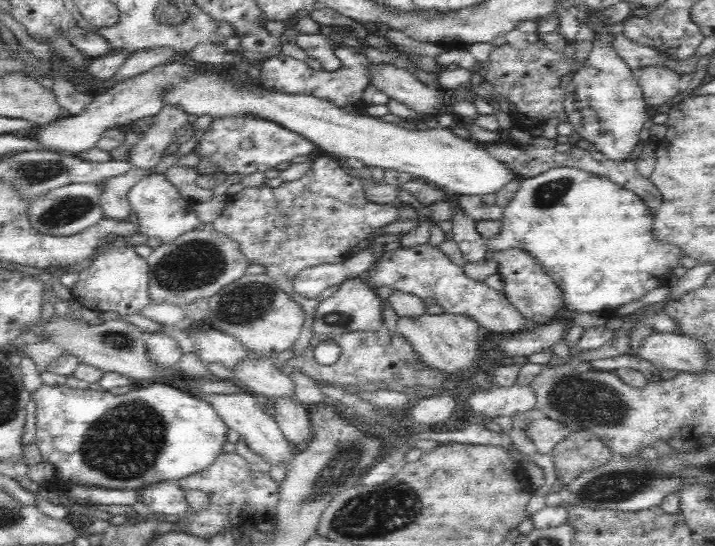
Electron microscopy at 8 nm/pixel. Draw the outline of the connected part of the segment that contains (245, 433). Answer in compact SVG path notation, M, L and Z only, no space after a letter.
M250 392L218 395L215 393L204 393L200 395L200 397L211 404L215 412L220 416L220 419L222 419L230 429L238 432L240 437L244 438L246 444L248 444L256 454L267 458L267 461L271 462L271 464L276 464L276 462L280 462L280 460L290 462L292 456L295 454L296 448L284 438L275 418L267 413L266 408L254 400Z

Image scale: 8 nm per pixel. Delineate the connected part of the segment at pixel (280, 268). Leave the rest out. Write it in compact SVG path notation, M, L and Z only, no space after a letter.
M329 154L320 156L314 160L308 171L298 180L288 184L282 184L278 188L262 184L259 187L246 188L228 197L222 210L222 214L213 222L216 232L226 235L240 245L244 256L248 257L251 264L265 264L267 275L275 283L276 288L288 293L288 296L302 307L304 311L304 322L295 344L290 348L294 358L300 358L308 353L314 344L316 336L312 326L312 316L318 306L318 302L324 298L330 298L338 290L338 286L328 286L314 298L304 298L298 295L292 288L292 278L300 270L310 268L316 264L330 264L346 259L351 253L350 250L363 238L371 237L376 230L387 224L400 220L419 220L419 212L409 204L394 206L393 204L376 204L364 197L362 183L356 177L344 173L340 168L340 159Z

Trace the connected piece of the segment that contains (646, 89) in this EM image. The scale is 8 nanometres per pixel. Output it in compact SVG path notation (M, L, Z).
M650 64L650 66L639 67L639 77L637 81L643 92L643 99L648 108L660 106L664 102L674 98L681 90L678 87L678 79L681 77L667 66Z

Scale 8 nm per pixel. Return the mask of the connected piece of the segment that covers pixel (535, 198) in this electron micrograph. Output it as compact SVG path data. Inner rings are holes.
M558 166L548 169L538 176L520 179L520 188L510 203L503 209L503 217L500 222L500 234L487 242L487 248L490 252L496 252L496 250L506 250L506 248L512 248L512 246L519 246L528 254L532 255L537 262L545 268L551 280L561 288L565 298L565 309L568 311L602 312L603 310L610 310L611 308L617 309L618 306L628 304L628 302L632 302L632 300L638 300L640 296L644 296L644 294L650 292L650 290L654 290L654 288L665 284L666 278L670 276L670 274L668 274L668 268L681 266L680 256L682 252L680 252L680 249L678 249L676 245L666 245L652 239L652 211L644 205L644 201L642 201L639 196L636 196L636 193L622 188L619 184L612 182L609 178L601 174L588 172L577 166Z

